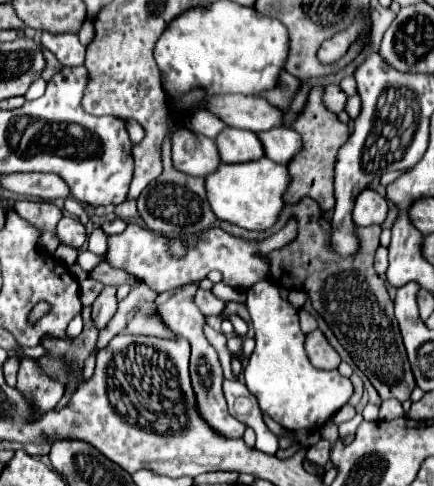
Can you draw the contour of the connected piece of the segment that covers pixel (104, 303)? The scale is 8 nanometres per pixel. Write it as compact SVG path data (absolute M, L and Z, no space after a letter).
M104 287L104 291L92 303L92 321L98 329L104 329L108 325L108 321L116 313L116 305L116 287Z

